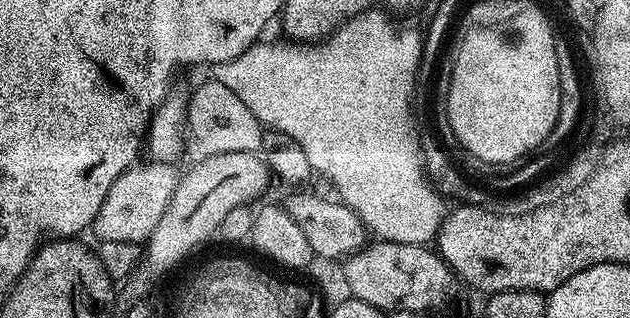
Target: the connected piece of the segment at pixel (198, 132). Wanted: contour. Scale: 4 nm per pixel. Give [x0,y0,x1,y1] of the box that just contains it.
[185,78,265,160]

